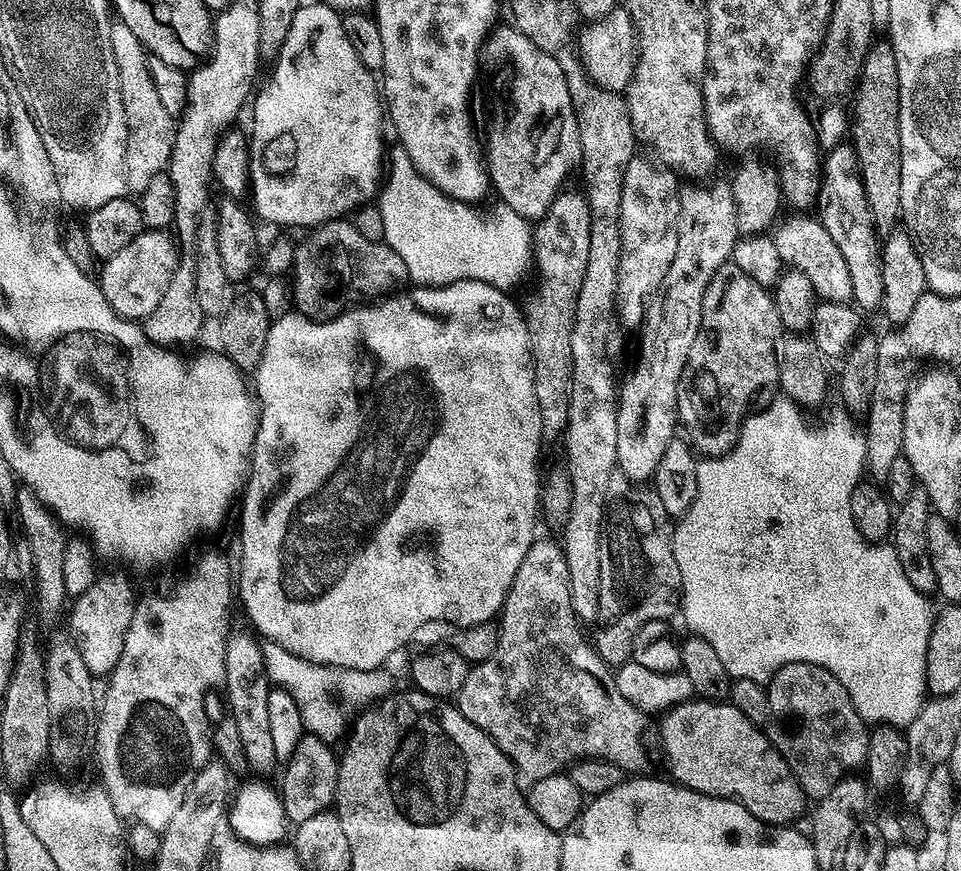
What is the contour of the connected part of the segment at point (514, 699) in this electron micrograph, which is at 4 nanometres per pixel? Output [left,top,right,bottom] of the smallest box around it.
[454,539,648,790]

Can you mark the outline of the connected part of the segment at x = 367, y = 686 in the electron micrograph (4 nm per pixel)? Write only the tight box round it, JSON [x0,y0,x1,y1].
[264,646,397,744]

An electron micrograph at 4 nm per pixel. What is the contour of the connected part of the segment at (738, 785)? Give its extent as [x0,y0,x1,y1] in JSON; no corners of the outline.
[659,698,806,826]

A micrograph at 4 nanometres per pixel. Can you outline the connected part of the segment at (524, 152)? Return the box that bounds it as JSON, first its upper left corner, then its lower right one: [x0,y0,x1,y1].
[480,26,581,222]

